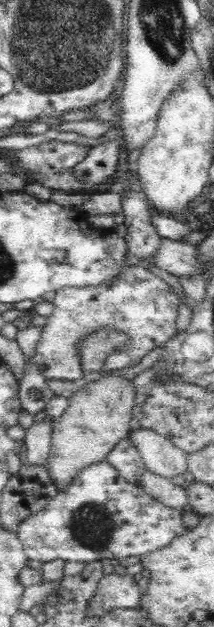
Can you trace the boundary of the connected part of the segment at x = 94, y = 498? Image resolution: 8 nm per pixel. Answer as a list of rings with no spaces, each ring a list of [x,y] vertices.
[[[107,461],[91,464],[80,471],[72,484],[58,492],[45,510],[26,517],[17,528],[17,538],[23,545],[24,553],[30,560],[42,563],[62,560],[66,562],[88,563],[95,561],[118,561],[128,557],[140,557],[156,549],[165,548],[170,542],[184,537],[190,532],[182,522],[183,512],[157,502],[138,486],[120,476]]]

